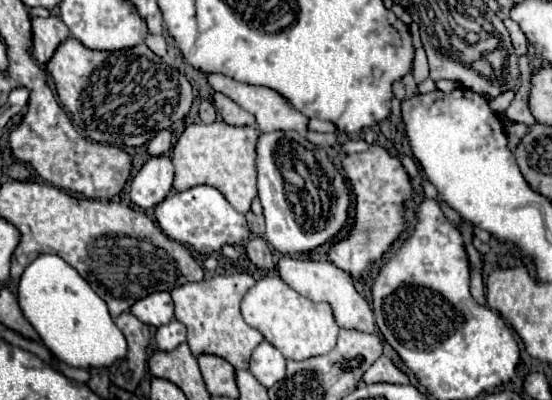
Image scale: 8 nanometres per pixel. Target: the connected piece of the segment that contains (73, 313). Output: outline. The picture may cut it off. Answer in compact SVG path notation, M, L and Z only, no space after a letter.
M40 255L24 269L18 283L18 303L42 343L56 359L70 367L110 367L128 351L126 339L114 325L106 303L58 255Z

